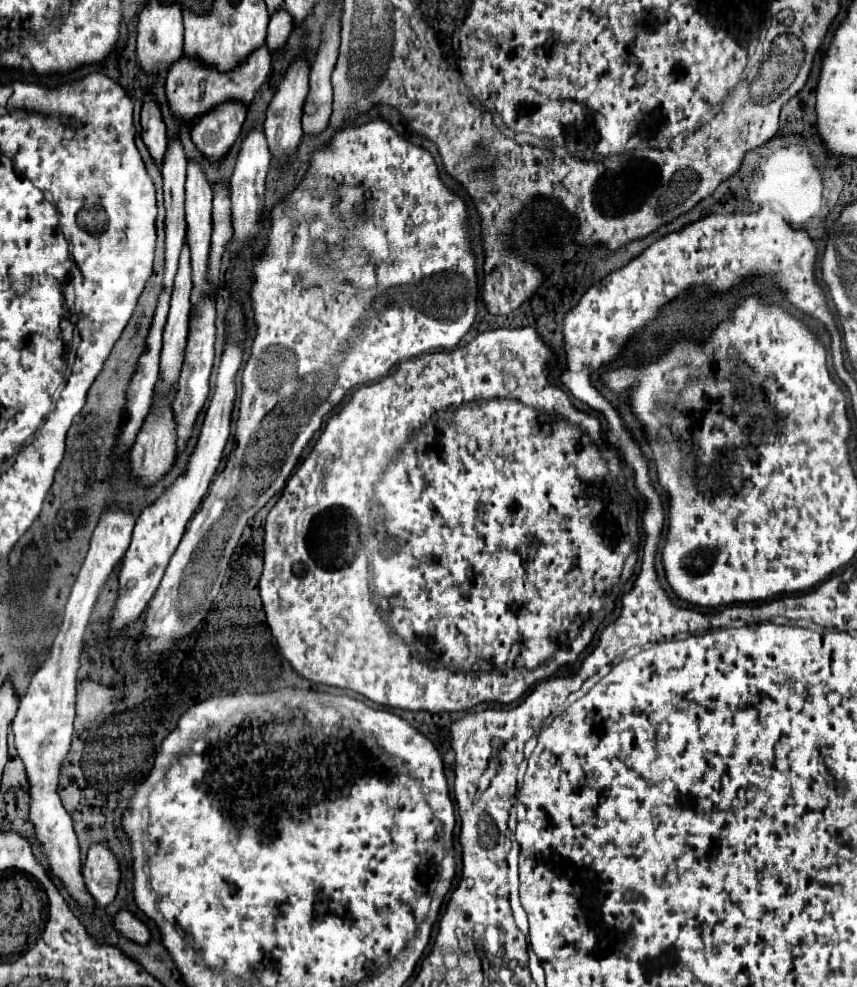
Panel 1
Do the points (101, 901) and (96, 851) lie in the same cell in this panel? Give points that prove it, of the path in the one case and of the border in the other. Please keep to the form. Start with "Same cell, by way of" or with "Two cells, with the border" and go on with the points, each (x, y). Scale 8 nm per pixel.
Same cell, by way of (109, 892), (105, 856)

